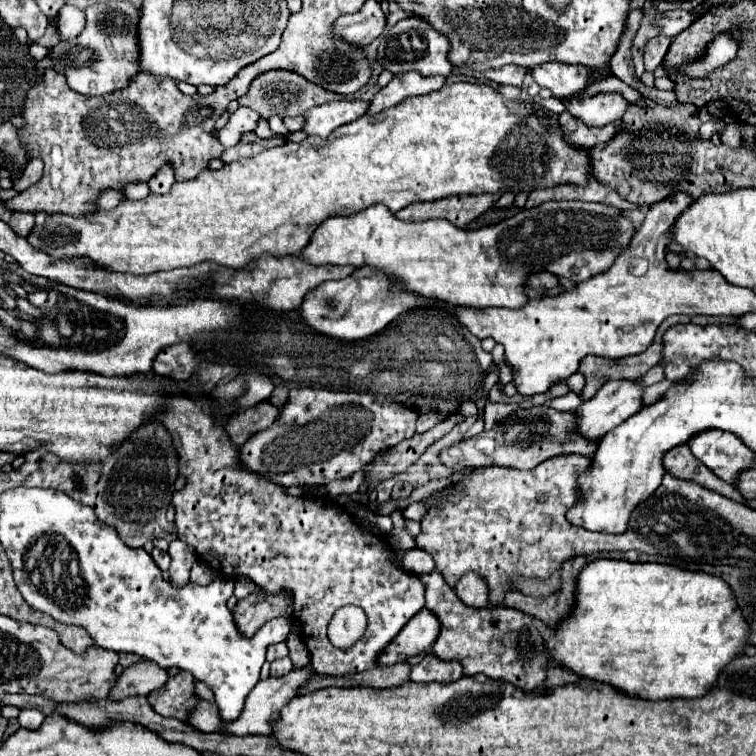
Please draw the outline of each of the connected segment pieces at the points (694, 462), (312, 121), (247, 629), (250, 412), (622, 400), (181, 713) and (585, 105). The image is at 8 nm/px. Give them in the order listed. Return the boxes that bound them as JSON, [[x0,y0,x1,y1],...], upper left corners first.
[[664,445,744,503],[302,101,368,139],[232,589,292,637],[226,401,280,445],[576,379,646,439],[148,671,196,721],[566,93,626,127]]

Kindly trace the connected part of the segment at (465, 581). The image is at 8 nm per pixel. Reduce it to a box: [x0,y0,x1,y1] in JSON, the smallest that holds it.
[456,573,490,609]

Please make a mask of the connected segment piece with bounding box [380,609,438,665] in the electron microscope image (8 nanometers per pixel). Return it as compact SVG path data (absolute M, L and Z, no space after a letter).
M422 609L422 613L416 613L414 619L404 625L402 633L398 633L398 637L394 637L394 641L386 647L380 655L380 663L394 665L420 655L434 645L434 637L438 637L438 617L432 617L430 611Z

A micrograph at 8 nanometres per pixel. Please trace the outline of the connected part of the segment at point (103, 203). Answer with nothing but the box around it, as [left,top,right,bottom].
[98,189,126,211]

